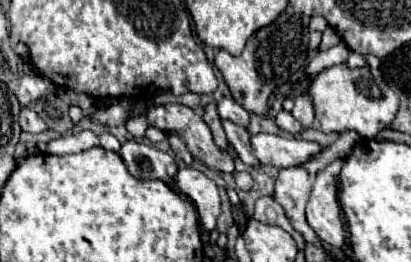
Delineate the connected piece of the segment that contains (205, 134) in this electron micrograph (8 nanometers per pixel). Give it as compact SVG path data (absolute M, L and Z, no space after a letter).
M179 103L159 105L159 107L149 109L145 115L131 117L131 119L125 123L127 131L129 131L129 133L131 133L135 139L141 139L141 137L145 135L145 129L147 129L149 125L159 127L161 131L177 131L177 133L181 135L181 139L185 141L187 149L193 153L193 157L201 159L201 161L203 161L207 167L217 169L217 171L221 171L221 173L233 173L233 171L235 171L233 157L231 157L231 155L229 155L225 149L221 149L221 147L217 147L217 145L215 145L213 135L211 135L211 131L207 129L205 121L203 121L203 119L201 119L201 117L199 117L199 115L197 115L193 109L189 109L189 107L185 107L185 105L179 105Z

